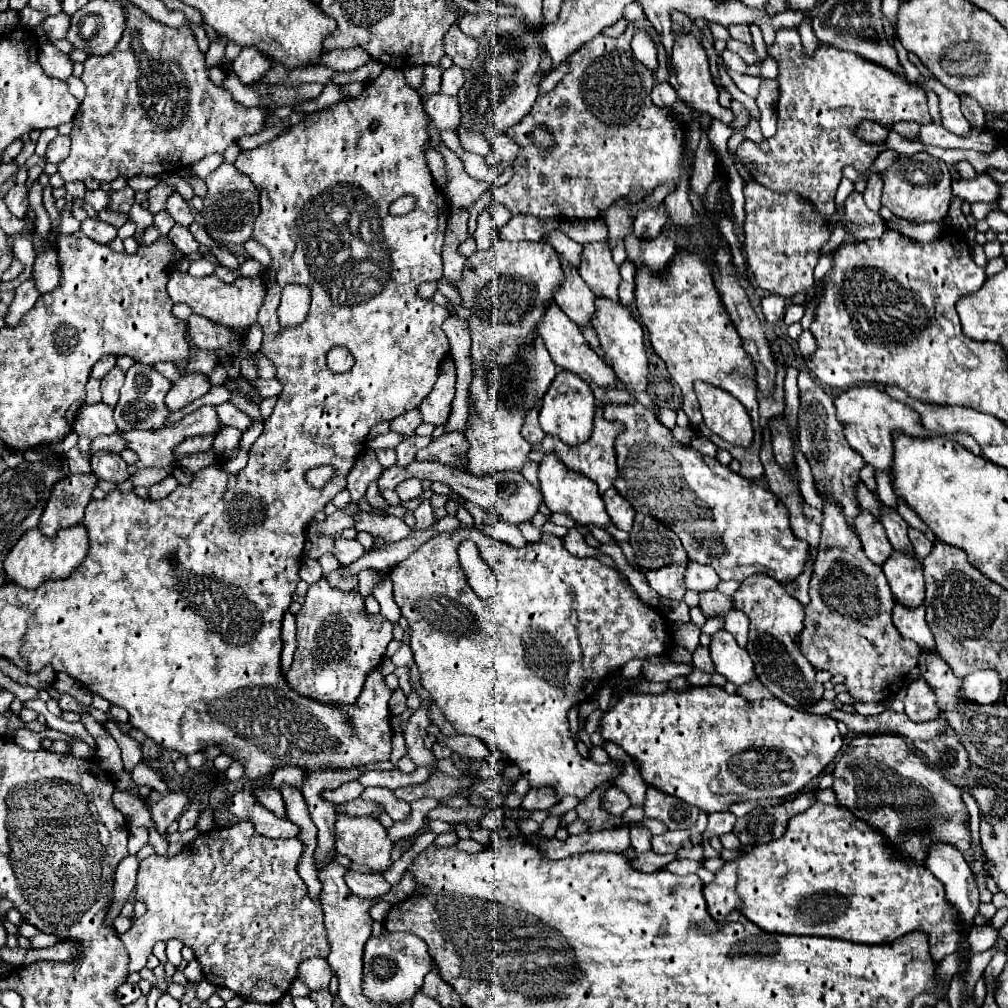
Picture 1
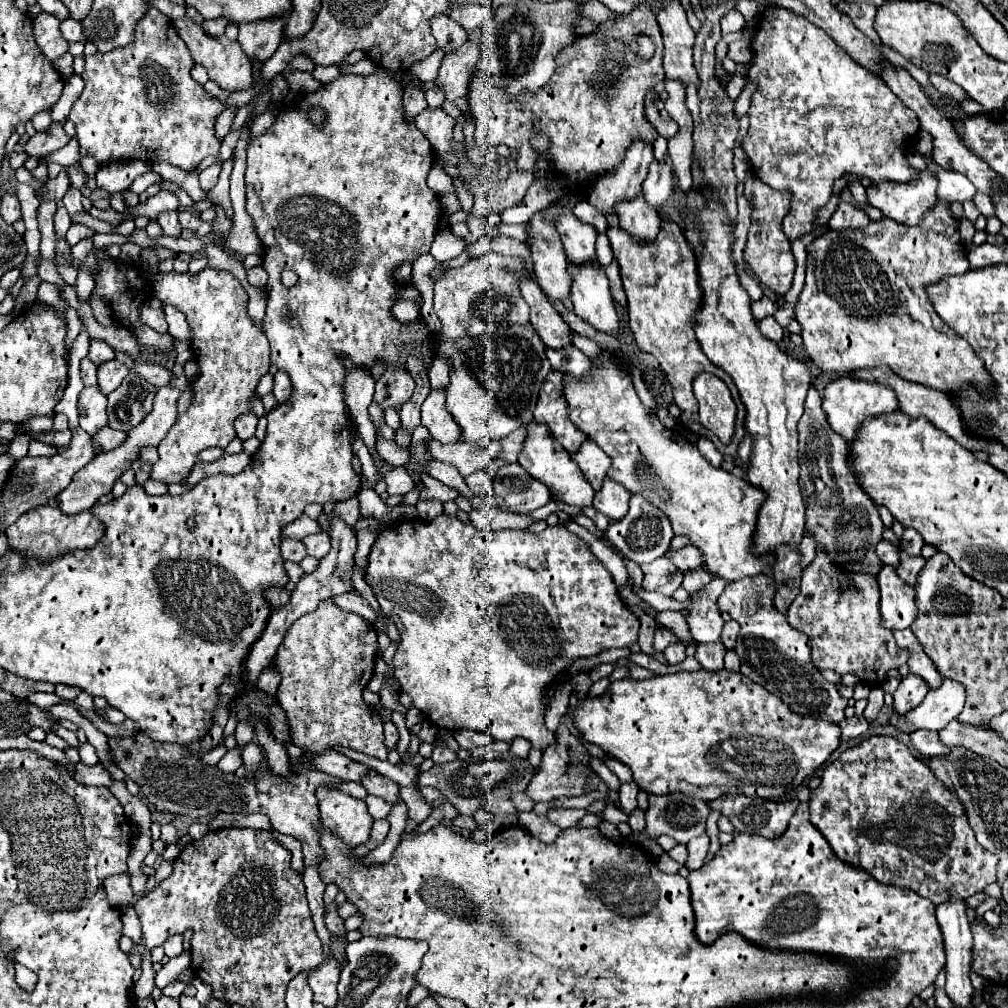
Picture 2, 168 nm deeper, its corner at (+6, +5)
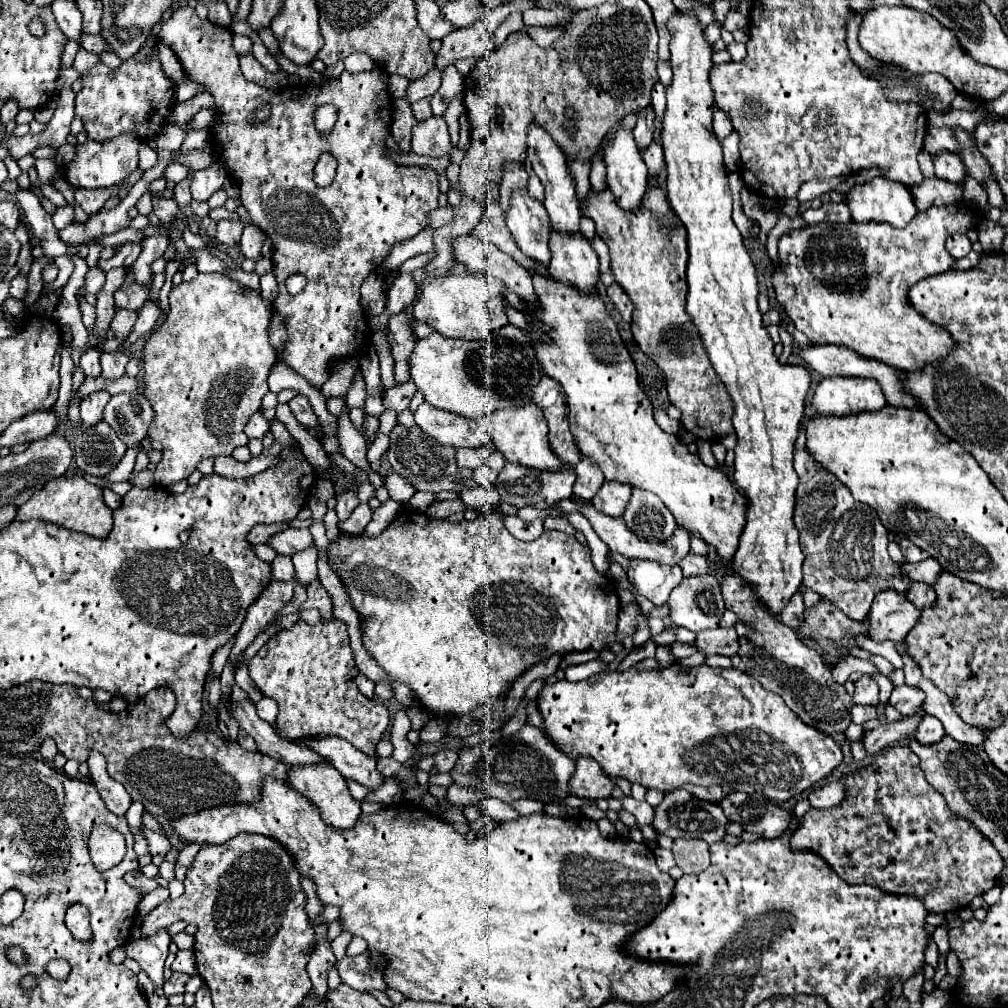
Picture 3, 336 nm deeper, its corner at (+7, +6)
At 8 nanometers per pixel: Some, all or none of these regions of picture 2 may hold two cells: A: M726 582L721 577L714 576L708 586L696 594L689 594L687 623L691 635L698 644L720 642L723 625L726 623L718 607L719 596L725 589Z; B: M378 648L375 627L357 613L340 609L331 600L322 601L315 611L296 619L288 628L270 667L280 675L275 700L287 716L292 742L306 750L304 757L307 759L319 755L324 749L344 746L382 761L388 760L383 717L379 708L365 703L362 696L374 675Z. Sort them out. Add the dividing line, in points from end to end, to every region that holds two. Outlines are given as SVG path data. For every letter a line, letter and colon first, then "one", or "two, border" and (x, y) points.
A: one
B: one

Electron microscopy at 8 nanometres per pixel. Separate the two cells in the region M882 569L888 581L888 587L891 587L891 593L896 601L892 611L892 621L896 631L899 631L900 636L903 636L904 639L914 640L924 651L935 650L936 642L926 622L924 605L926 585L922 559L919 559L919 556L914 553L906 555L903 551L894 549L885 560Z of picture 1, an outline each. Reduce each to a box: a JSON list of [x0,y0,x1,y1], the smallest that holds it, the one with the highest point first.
[[882,549,926,608],[892,603,936,651]]

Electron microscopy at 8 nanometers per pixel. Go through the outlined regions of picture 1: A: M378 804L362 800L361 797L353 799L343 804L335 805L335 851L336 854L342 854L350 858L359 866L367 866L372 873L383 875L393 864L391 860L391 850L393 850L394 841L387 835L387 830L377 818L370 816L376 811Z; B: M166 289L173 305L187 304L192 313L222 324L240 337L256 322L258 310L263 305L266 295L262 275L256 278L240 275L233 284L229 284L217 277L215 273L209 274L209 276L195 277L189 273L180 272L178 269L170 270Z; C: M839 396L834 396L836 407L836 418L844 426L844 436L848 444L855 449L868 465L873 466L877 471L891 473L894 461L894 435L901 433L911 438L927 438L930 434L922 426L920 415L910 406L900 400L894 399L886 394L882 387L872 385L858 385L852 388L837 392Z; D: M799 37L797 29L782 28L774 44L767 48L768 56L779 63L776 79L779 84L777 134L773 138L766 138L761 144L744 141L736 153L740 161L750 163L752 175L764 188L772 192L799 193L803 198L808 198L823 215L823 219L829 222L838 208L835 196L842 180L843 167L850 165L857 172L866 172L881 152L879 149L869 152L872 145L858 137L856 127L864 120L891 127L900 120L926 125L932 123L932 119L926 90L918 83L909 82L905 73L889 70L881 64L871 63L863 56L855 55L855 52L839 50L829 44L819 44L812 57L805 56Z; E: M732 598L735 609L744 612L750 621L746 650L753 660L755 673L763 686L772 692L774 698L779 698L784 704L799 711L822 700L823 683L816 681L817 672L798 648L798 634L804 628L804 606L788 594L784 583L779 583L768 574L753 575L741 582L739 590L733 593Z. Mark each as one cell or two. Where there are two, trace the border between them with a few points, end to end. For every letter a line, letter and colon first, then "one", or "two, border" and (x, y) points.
A: two, border (369, 815), (351, 816), (341, 813), (337, 816)
B: one
C: one
D: one
E: one

